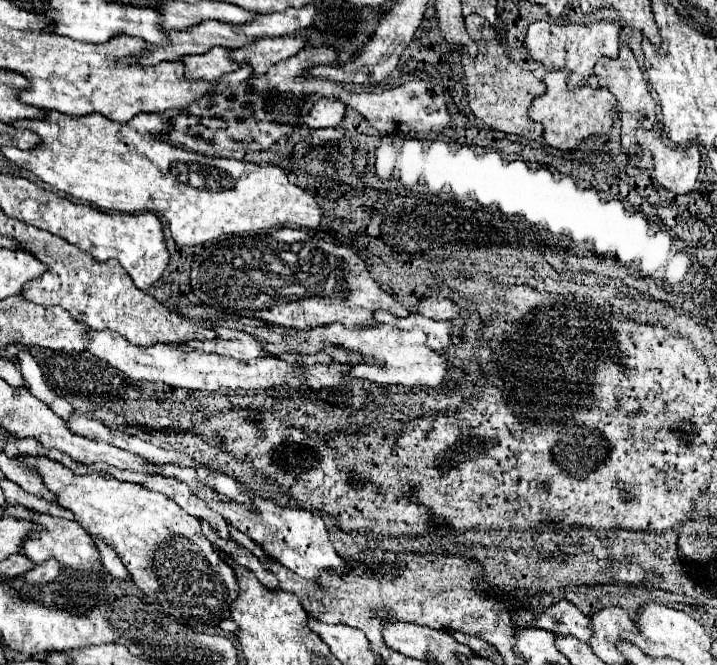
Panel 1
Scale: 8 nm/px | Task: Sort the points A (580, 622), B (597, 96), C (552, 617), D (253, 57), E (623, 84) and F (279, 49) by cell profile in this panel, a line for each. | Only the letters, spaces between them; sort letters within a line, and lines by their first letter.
A C
B
D F
E

